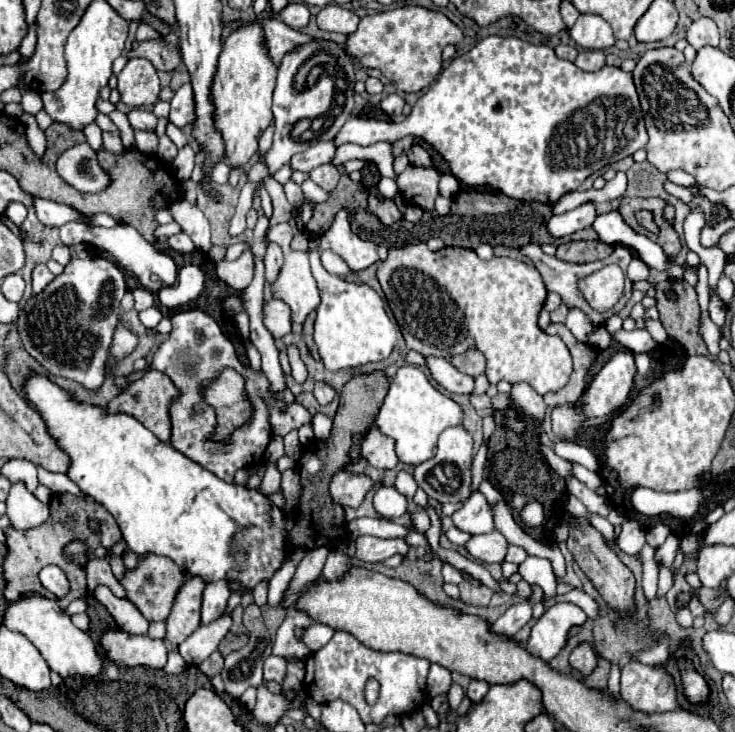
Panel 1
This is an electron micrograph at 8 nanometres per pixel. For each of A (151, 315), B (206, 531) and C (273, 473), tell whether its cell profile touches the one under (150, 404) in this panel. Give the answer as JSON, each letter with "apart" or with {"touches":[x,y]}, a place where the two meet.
{"A":"apart","B":{"touches":[140,423]},"C":"apart"}

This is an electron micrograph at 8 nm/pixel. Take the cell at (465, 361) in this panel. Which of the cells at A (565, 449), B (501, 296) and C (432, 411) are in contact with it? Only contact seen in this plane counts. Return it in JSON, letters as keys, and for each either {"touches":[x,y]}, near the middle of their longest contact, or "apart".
{"A":"apart","B":{"touches":[476,349]},"C":"apart"}

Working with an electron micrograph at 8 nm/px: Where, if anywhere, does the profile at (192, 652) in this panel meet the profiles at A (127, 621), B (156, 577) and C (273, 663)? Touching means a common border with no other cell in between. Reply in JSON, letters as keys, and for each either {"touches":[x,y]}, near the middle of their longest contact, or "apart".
{"A":"apart","B":"apart","C":"apart"}

